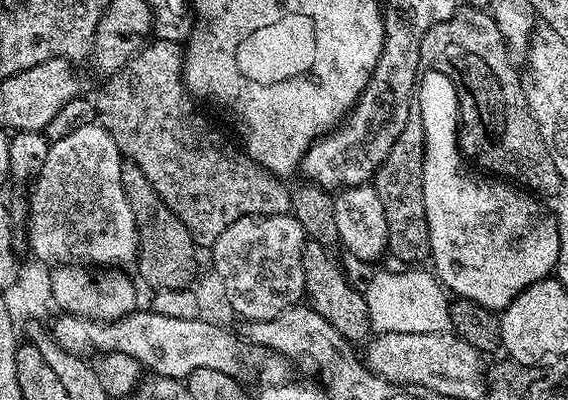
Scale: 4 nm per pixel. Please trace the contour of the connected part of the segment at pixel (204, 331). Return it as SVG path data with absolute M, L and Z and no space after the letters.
M142 309L133 311L129 313L127 316L122 317L116 321L110 322L102 322L91 320L89 317L82 316L74 316L72 314L61 314L60 318L58 318L52 329L50 328L51 336L54 337L56 344L63 347L68 353L74 353L77 355L88 355L88 352L94 351L93 353L120 353L124 355L130 355L131 358L138 359L140 365L143 368L146 368L149 372L156 374L160 377L174 377L177 379L186 379L190 376L194 371L198 371L198 367L210 367L210 371L222 371L226 375L230 375L231 377L241 379L243 382L249 383L248 381L252 381L255 377L260 377L265 373L268 376L268 379L271 379L273 382L280 383L285 380L285 373L288 369L289 362L285 360L279 353L275 351L269 351L267 349L262 348L260 345L251 345L250 342L245 341L243 337L237 335L235 332L227 333L226 330L223 329L220 325L215 325L212 321L204 321L205 319L201 319L200 317L195 317L194 319L170 319L170 315L158 315L156 312L151 309Z

